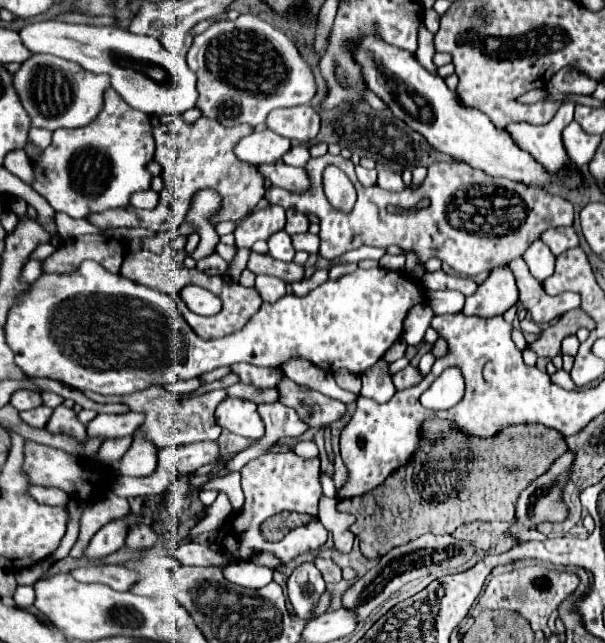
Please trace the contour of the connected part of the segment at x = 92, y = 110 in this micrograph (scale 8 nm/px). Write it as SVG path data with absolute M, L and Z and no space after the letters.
M35 53L31 59L27 59L15 73L15 89L25 111L31 117L31 125L49 131L63 127L83 127L91 123L103 109L103 93L107 87L107 75L95 75L83 71L79 65L71 61L41 53Z

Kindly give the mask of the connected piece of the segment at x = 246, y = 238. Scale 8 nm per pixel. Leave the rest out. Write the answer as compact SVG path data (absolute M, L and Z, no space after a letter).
M269 205L267 209L257 209L247 215L235 229L237 247L251 247L255 241L267 241L275 231L285 227L285 209L279 205Z

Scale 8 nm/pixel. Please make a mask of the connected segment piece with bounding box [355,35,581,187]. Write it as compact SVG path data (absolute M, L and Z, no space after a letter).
M369 35L355 43L355 63L363 67L363 81L367 89L383 99L395 117L403 119L413 131L421 133L437 151L465 161L487 175L523 181L533 187L547 187L559 181L567 187L577 187L581 183L577 169L563 171L563 175L547 175L547 171L535 159L531 159L527 151L515 145L505 129L497 129L481 111L465 107L457 93L449 91L439 75L429 73L409 51L383 43L379 35Z

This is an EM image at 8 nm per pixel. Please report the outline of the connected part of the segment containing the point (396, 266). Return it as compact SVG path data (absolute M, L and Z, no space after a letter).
M383 255L379 261L381 267L391 269L391 271L403 271L405 269L405 257L403 255Z

